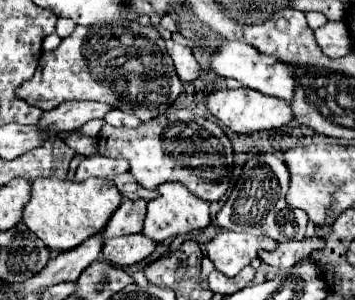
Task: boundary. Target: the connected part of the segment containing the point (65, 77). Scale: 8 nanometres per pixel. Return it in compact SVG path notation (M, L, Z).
M137 23L131 27L77 27L55 51L41 55L33 79L17 89L17 97L41 111L55 109L59 103L71 99L103 101L137 115L141 121L149 121L167 113L171 103L183 91L183 83L179 81L163 43L165 39L155 27L141 27Z

